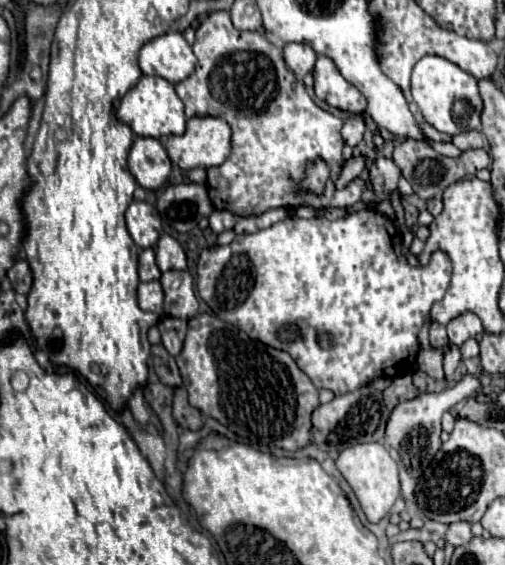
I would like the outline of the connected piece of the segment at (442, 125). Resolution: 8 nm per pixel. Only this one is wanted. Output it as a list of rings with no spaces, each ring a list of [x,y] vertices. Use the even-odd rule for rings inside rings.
[[[426,55],[416,63],[412,71],[412,97],[418,103],[424,121],[442,133],[458,135],[480,129],[482,97],[478,91],[478,81],[444,57]]]

